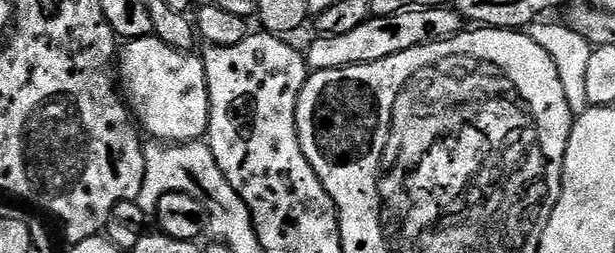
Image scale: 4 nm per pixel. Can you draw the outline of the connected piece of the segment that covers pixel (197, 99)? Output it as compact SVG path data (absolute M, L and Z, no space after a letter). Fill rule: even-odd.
M155 35L134 37L120 46L119 81L128 108L136 124L158 142L188 143L201 141L206 136L209 88L205 82L205 62L195 54L171 47Z

